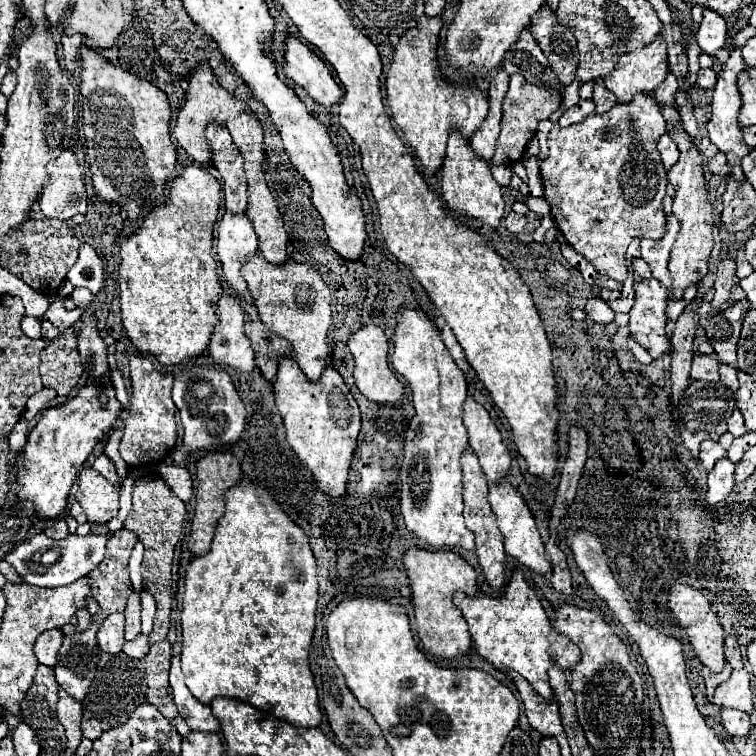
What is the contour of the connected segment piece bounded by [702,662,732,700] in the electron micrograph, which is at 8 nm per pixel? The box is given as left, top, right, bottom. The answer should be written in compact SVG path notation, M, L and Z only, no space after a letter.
M726 662L726 666L724 666L722 672L712 672L706 666L702 668L702 678L704 678L704 684L706 684L706 696L708 696L708 700L712 698L716 686L720 686L722 682L726 682L730 678L730 672L732 672L732 668L728 666L728 662Z

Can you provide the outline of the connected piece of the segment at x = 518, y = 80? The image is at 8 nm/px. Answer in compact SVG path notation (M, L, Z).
M520 74L510 76L510 88L508 88L508 94L506 94L504 106L502 106L502 110L504 110L502 130L500 130L500 136L498 136L498 142L496 142L496 152L494 152L492 162L494 164L504 164L504 166L510 166L512 162L518 162L522 152L524 152L526 142L536 134L538 122L546 120L554 110L558 110L558 106L560 106L558 92L550 92L546 88L534 86L534 84L526 82L524 76L520 76Z

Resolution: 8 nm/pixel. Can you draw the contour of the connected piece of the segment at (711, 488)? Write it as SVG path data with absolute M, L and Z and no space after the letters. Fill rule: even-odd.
M722 458L716 462L716 466L706 476L706 504L716 506L718 502L726 500L736 486L732 480L734 464L728 458Z

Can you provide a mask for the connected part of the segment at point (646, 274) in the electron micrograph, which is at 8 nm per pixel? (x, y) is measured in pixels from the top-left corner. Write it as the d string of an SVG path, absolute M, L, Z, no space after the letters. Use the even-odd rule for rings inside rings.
M634 258L632 260L632 272L634 272L634 280L642 280L642 278L650 278L650 268L642 258Z

